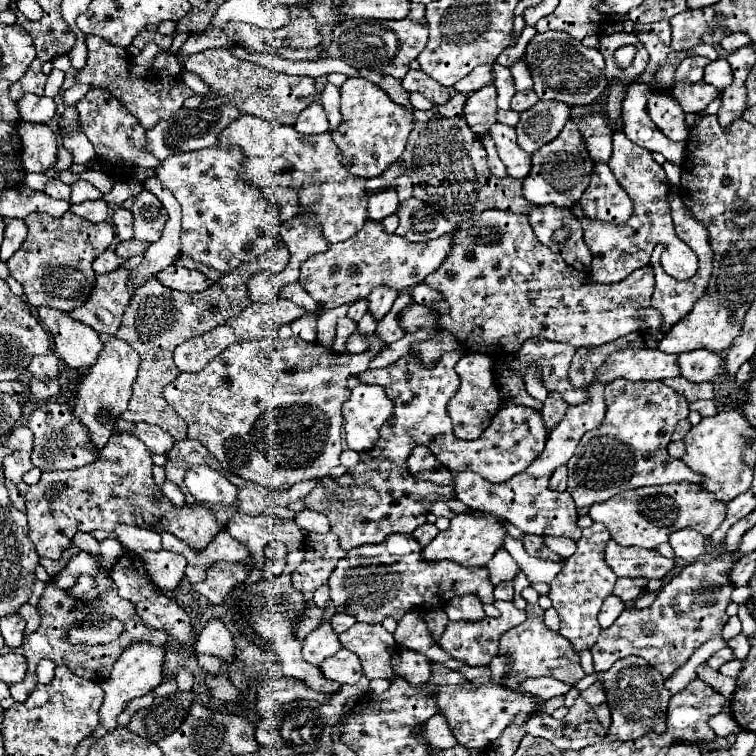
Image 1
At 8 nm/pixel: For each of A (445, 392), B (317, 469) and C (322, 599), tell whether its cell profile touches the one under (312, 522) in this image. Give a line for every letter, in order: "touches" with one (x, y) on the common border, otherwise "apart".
A: touches (321, 512)
B: apart
C: apart

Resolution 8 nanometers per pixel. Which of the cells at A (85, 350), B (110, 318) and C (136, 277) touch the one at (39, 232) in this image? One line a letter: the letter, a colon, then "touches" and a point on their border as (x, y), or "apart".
A: touches (54, 308)
B: touches (88, 297)
C: apart

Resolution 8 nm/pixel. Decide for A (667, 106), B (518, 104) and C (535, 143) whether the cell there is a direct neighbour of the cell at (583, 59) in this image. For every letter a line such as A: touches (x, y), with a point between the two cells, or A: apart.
A: apart
B: touches (536, 93)
C: touches (555, 100)

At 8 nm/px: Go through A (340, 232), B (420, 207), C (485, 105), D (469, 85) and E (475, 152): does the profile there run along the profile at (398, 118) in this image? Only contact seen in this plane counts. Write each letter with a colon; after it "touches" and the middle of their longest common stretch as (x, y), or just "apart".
A: touches (341, 159)
B: apart
C: apart
D: apart
E: touches (413, 126)

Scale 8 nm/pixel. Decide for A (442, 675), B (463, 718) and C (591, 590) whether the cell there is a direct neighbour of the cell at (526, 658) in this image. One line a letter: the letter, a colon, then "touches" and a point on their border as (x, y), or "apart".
A: apart
B: touches (509, 687)
C: touches (567, 641)

